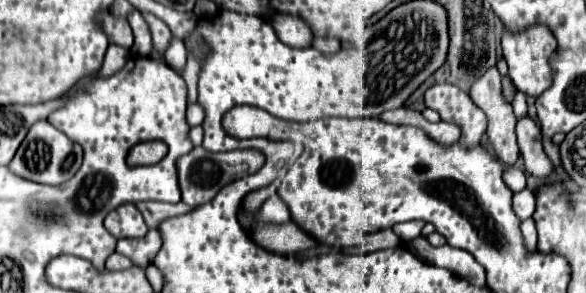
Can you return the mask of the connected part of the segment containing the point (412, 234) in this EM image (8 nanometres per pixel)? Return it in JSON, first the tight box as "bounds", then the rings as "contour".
{"bounds":[392,221,424,243],"contour":[[[406,221],[406,223],[400,223],[400,225],[392,227],[392,231],[400,237],[400,241],[410,243],[412,239],[420,237],[422,227],[424,227],[424,221]]]}

